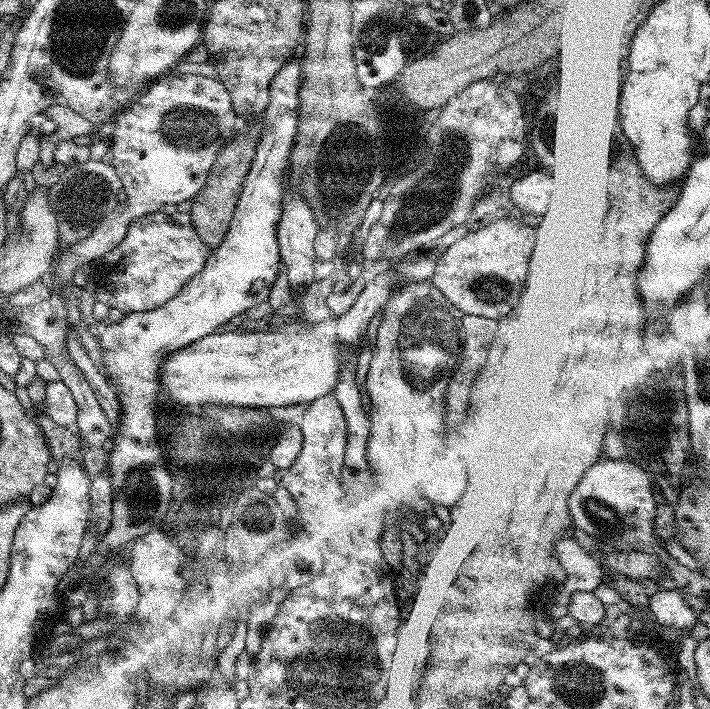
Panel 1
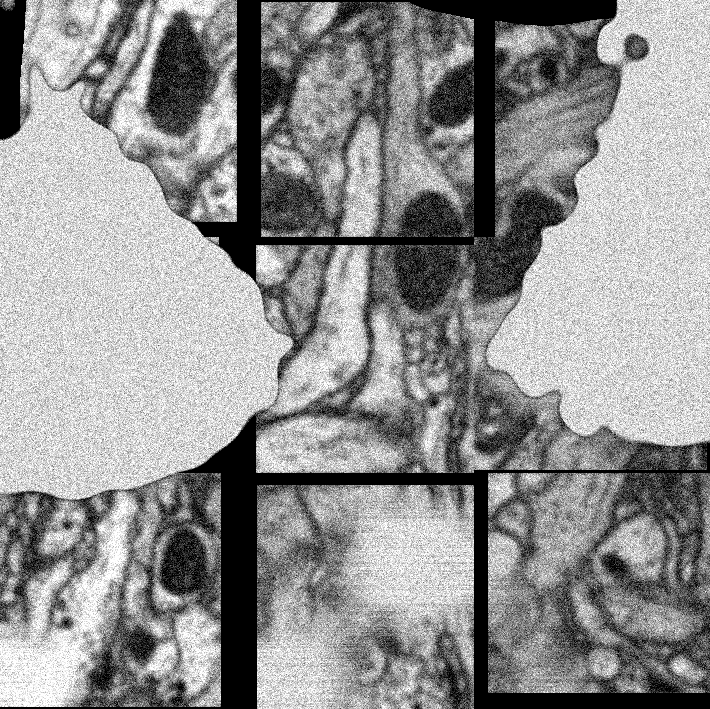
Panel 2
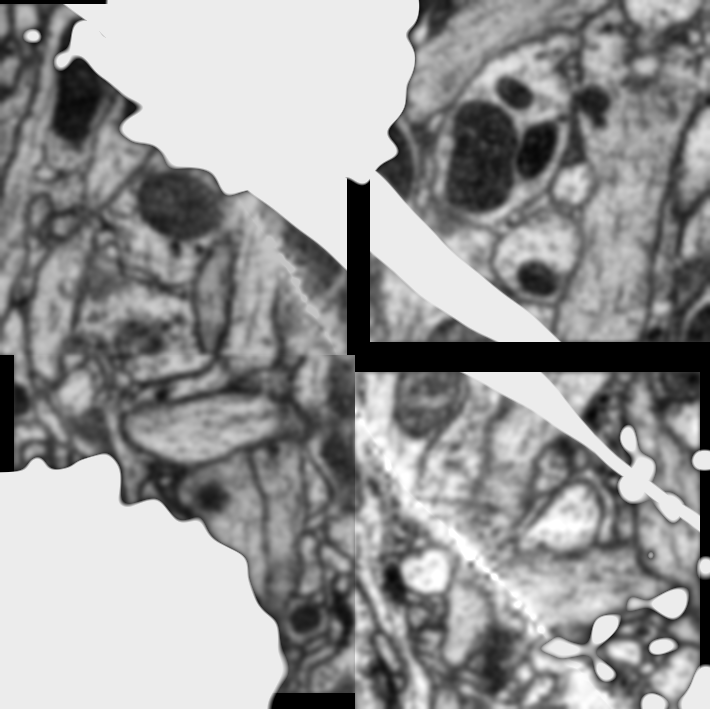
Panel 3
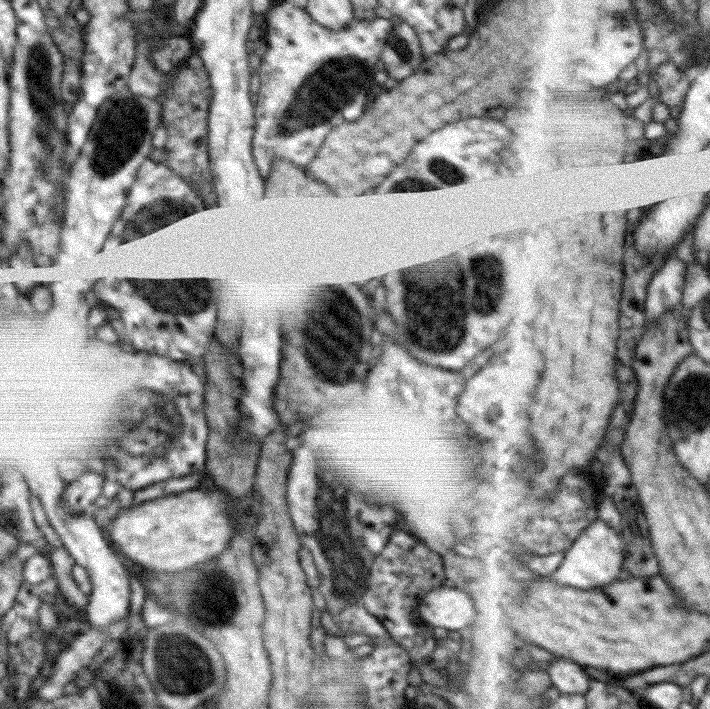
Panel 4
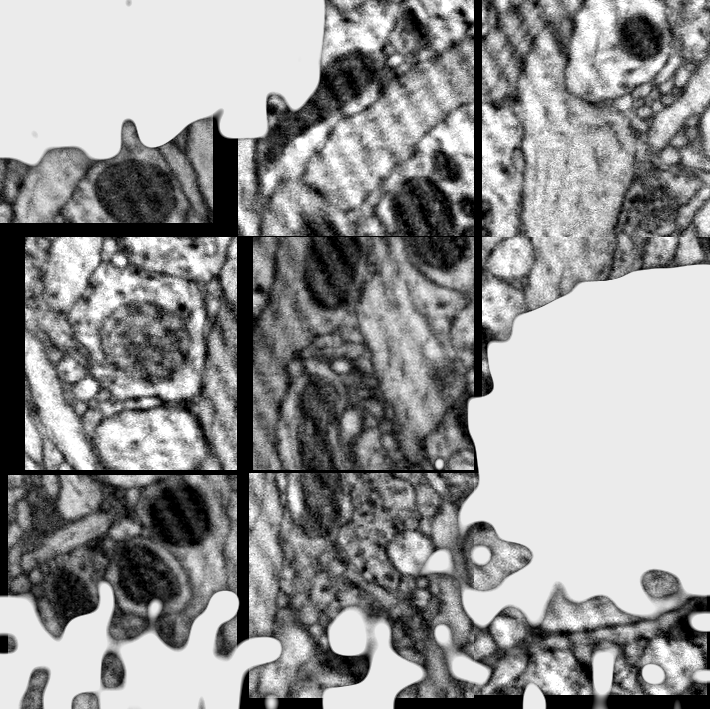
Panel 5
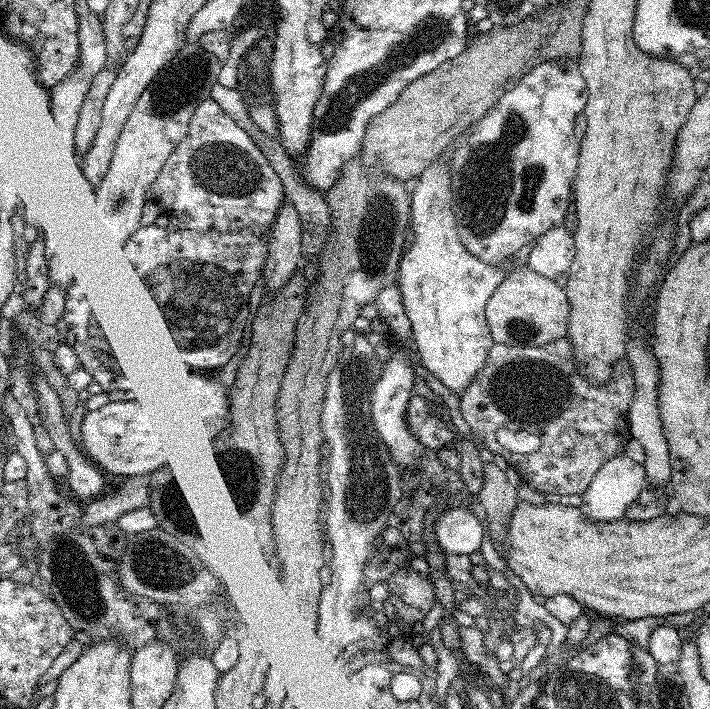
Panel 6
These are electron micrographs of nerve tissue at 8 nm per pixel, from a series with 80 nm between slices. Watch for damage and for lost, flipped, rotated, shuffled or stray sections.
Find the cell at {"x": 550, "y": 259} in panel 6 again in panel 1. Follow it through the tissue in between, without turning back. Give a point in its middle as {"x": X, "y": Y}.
{"x": 537, "y": 194}

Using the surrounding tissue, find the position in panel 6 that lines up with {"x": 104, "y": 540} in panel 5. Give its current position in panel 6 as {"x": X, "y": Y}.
{"x": 111, "y": 529}

